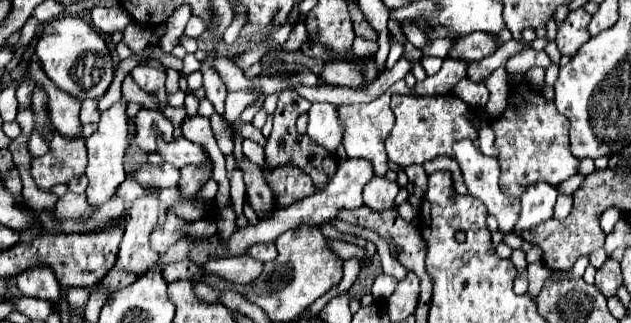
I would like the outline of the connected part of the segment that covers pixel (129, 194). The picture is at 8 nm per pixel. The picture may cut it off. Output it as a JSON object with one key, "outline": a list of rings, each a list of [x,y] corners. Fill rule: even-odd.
{"outline":[[[127,177],[118,187],[117,194],[129,205],[130,202],[135,201],[138,197],[146,195],[146,191],[141,185],[138,186],[135,179]]]}

